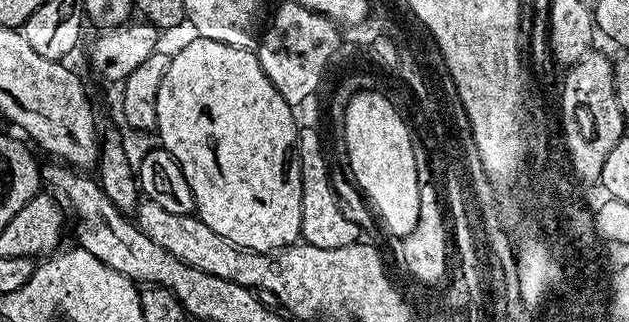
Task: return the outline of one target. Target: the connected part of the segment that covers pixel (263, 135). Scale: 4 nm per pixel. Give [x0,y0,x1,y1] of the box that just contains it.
[155,36,301,253]

